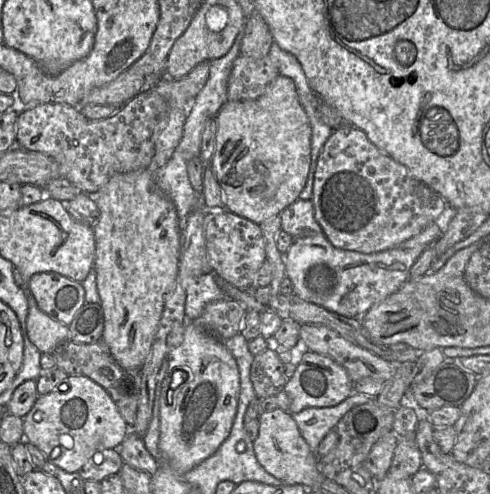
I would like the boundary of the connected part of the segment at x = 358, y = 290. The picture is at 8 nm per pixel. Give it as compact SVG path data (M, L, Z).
M430 223L418 235L390 249L371 254L335 248L323 232L307 238L295 238L284 254L286 277L292 282L293 293L303 300L344 317L359 318L409 279L410 269L417 258L442 234L437 224Z

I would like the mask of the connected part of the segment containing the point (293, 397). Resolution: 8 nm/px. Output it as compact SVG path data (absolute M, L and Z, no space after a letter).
M306 351L293 376L284 386L290 399L290 413L301 412L310 407L333 407L348 398L354 391L354 382L343 366L328 356Z

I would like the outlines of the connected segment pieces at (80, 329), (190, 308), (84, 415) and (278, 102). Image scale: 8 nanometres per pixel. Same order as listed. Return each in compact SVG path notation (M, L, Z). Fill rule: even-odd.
M85 302L69 325L70 340L82 344L96 343L102 340L103 330L101 304Z
M207 273L192 279L186 289L185 314L189 320L198 318L204 307L211 301L227 298L216 283L216 276L214 273Z
M69 375L57 390L39 396L36 405L23 421L24 442L36 446L44 454L46 461L68 473L79 472L96 452L118 449L126 436L131 433L130 426L109 393L83 375ZM36 412L44 413L42 421L35 421ZM65 433L74 439L72 449L63 447L59 442L59 435Z
M278 75L266 88L266 91L255 100L248 101L226 101L216 116L217 132L216 144L210 166L214 172L217 182L223 194L224 208L238 216L246 218L256 224L261 224L270 217L281 214L281 212L295 202L305 187L310 162L311 162L311 125L302 108L296 91L294 81L286 76Z

